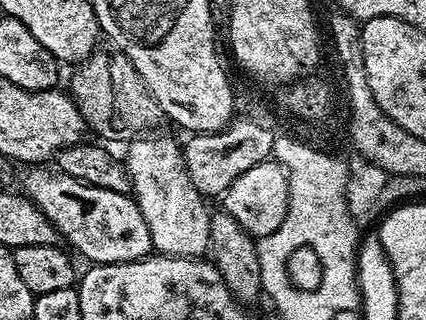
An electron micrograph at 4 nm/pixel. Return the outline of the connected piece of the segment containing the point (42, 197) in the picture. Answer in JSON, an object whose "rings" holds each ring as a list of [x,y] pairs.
{"rings":[[[46,169],[27,170],[30,172],[22,179],[21,190],[44,213],[44,217],[48,217],[59,236],[67,239],[84,258],[90,259],[86,261],[94,265],[127,263],[151,254],[152,237],[144,213],[140,213],[137,201],[129,194],[100,189],[53,170],[42,170]]]}

